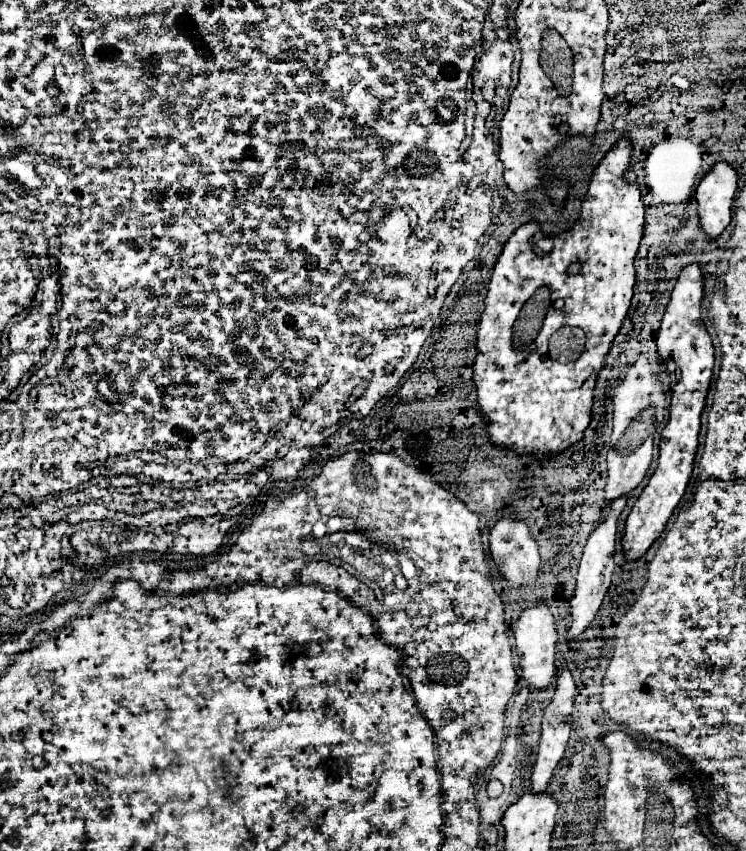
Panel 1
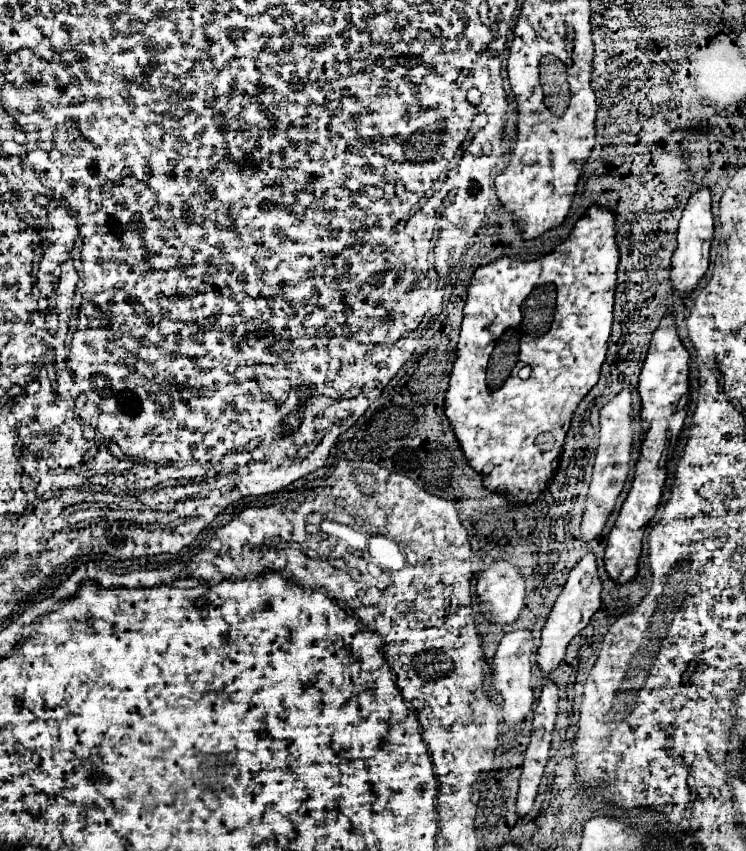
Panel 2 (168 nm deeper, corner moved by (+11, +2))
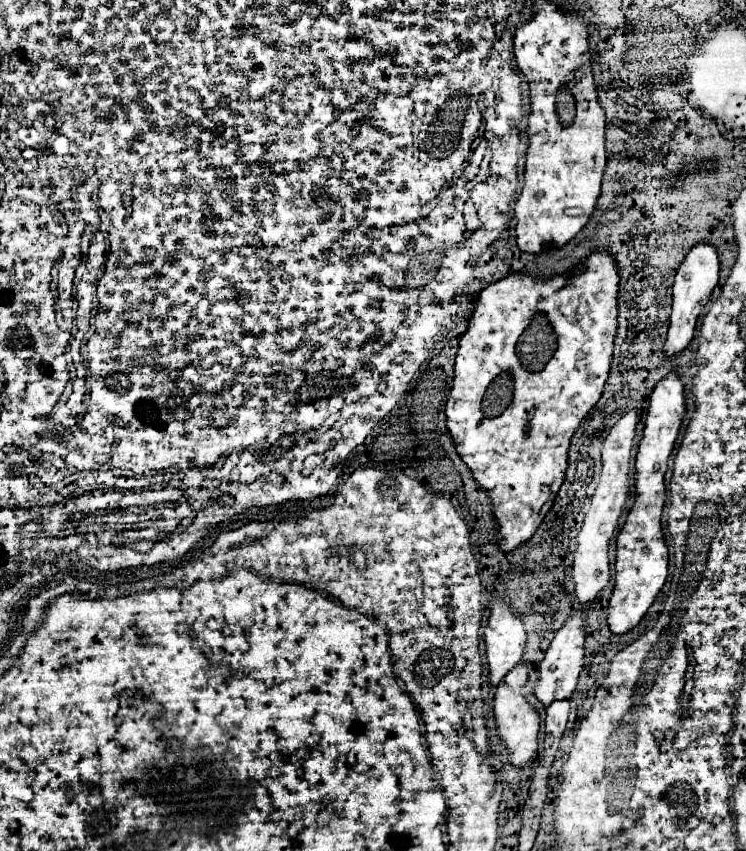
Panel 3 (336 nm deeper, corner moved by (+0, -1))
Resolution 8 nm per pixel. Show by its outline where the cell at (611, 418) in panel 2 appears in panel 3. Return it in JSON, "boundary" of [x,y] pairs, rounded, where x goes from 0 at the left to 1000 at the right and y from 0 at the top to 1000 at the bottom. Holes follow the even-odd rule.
{"boundary":[[[854,483],[838,485],[816,506],[808,528],[806,528],[806,565],[792,584],[792,596],[784,605],[782,619],[773,631],[773,647],[771,647],[771,659],[768,659],[768,683],[771,683],[771,699],[779,711],[792,709],[803,694],[814,687],[816,683],[816,657],[814,657],[814,643],[816,633],[822,631],[835,593],[840,589],[843,579],[843,539],[846,539],[846,525],[849,525],[849,514],[854,504]]]}

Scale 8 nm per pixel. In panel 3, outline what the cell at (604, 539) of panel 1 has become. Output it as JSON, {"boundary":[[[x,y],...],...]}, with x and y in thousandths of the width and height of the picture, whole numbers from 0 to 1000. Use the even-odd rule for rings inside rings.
{"boundary":[[[792,711],[768,718],[768,723],[757,732],[757,737],[744,744],[744,751],[739,753],[739,758],[731,767],[731,774],[723,781],[723,803],[714,810],[714,814],[728,826],[728,831],[736,831],[747,821],[765,821],[765,817],[773,810],[773,798],[776,798],[776,791],[782,788],[782,781],[784,781],[782,779],[782,772],[784,772],[784,767],[782,767],[782,756],[784,756],[782,725],[790,720],[790,713]]]}

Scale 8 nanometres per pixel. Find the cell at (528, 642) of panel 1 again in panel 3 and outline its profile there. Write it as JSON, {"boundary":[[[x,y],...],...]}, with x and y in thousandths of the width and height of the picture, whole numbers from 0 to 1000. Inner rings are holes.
{"boundary":[[[696,779],[690,786],[680,791],[680,796],[664,810],[664,850],[666,850],[666,866],[672,868],[674,878],[682,885],[682,897],[688,904],[701,904],[714,887],[720,885],[720,864],[723,864],[723,840],[701,819],[701,810],[706,805],[706,793],[712,781]]]}

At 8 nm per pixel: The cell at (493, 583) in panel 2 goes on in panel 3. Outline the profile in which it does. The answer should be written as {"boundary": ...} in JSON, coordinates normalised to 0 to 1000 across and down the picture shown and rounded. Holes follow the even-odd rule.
{"boundary":[[[664,704],[658,713],[658,727],[650,739],[650,770],[655,781],[655,805],[666,807],[680,788],[698,777],[704,760],[704,734],[685,720],[685,713],[674,704]]]}

